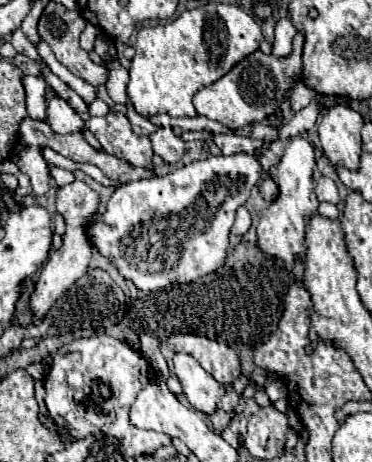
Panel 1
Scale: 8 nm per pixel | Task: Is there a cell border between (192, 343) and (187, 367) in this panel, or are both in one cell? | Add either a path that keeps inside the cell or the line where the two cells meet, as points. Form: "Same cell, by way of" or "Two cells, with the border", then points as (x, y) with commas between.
Two cells, with the border (175, 353), (185, 352), (187, 355), (193, 356), (206, 372), (209, 372), (222, 384), (231, 384), (241, 374)

